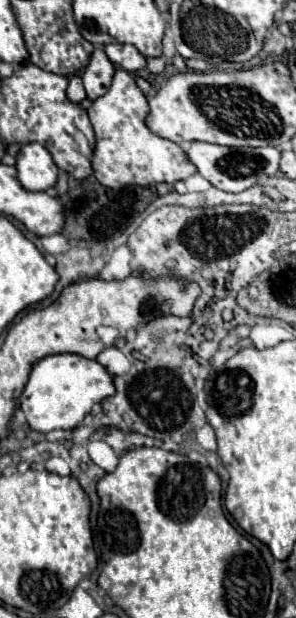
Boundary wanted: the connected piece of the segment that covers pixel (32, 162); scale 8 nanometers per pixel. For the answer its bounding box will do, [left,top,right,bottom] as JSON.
[17,143,57,191]

